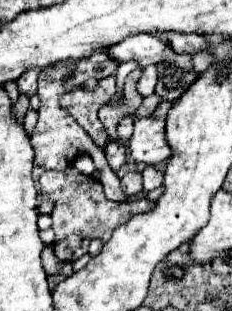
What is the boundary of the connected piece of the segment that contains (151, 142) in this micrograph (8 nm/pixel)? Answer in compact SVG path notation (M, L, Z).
M163 100L155 114L147 118L135 118L135 132L129 140L129 150L135 162L159 164L165 162L171 154L169 144L165 142L165 114L173 102Z

